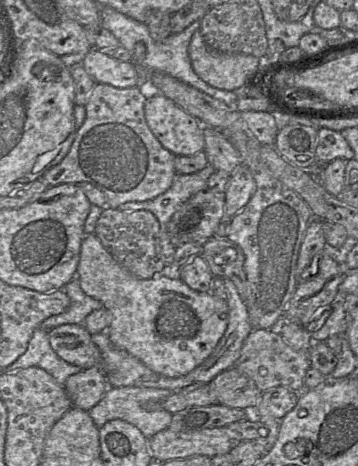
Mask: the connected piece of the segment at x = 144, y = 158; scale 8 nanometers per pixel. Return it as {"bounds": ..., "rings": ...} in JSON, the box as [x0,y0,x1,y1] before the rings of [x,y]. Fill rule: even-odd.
{"bounds":[38,83,176,209],"rings":[[[96,83],[85,105],[85,120],[77,130],[68,154],[38,180],[45,181],[50,187],[66,183],[90,183],[106,195],[107,206],[112,209],[118,209],[128,202],[151,200],[166,192],[176,176],[175,155],[165,149],[149,129],[144,110],[146,100],[137,87],[117,88]]]}

